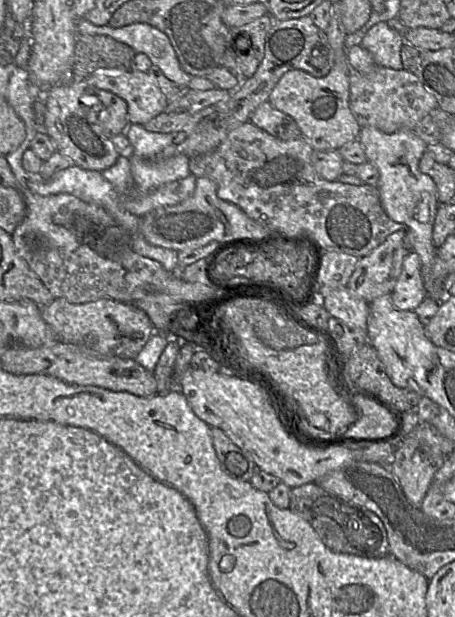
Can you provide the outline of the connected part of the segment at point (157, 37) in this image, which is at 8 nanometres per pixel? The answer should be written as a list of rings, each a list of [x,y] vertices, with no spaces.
[[[79,19],[78,32],[89,35],[105,35],[132,47],[136,53],[144,53],[152,64],[180,87],[188,87],[192,76],[185,72],[166,34],[146,24],[134,23],[121,28],[96,26],[86,19]]]

